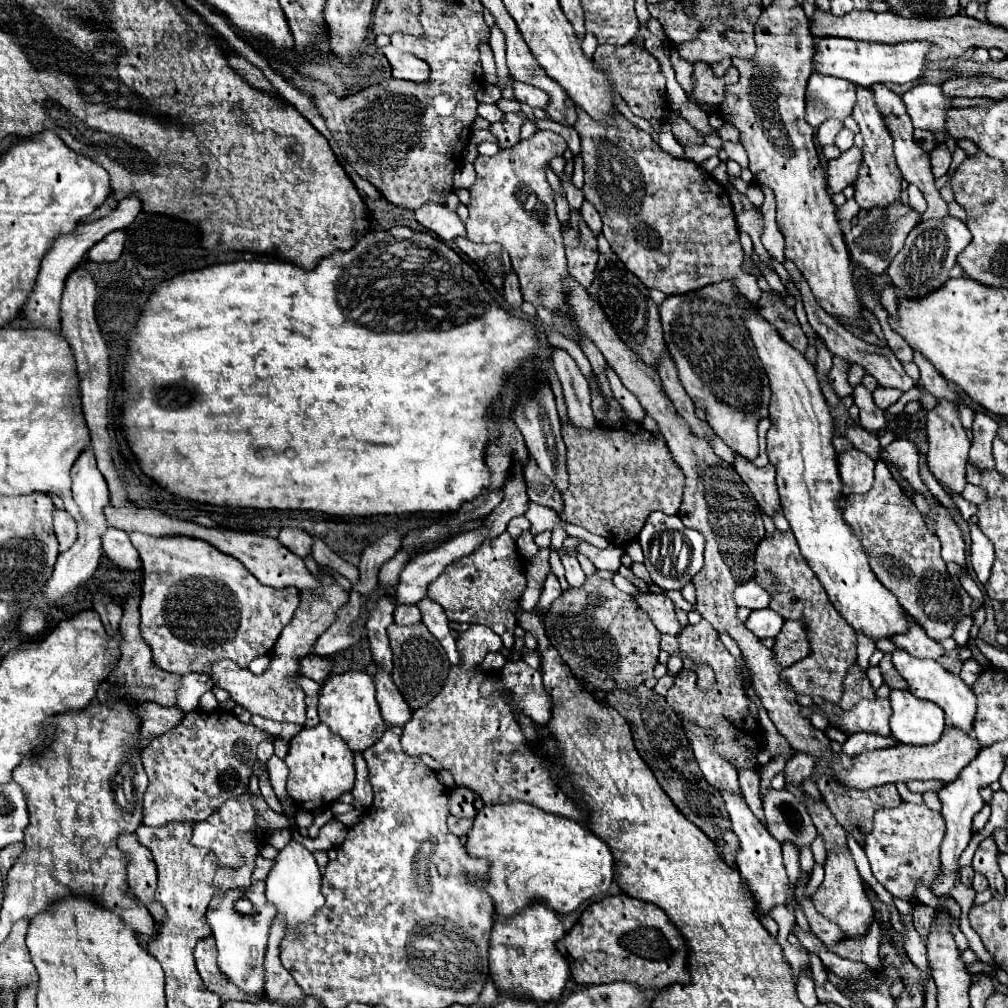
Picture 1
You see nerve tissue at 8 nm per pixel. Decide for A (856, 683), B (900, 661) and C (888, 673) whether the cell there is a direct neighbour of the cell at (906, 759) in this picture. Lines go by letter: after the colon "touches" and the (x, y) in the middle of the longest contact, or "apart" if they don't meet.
A: apart
B: touches (959, 727)
C: apart

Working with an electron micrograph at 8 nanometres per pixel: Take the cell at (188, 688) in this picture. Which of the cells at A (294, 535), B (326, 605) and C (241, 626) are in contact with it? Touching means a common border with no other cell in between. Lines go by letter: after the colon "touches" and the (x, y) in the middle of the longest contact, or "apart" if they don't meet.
A: apart
B: touches (210, 678)
C: touches (192, 671)

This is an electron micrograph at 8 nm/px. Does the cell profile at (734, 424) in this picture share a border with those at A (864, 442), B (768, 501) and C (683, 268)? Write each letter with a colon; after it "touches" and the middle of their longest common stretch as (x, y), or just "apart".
A: apart
B: touches (744, 457)
C: touches (704, 286)

